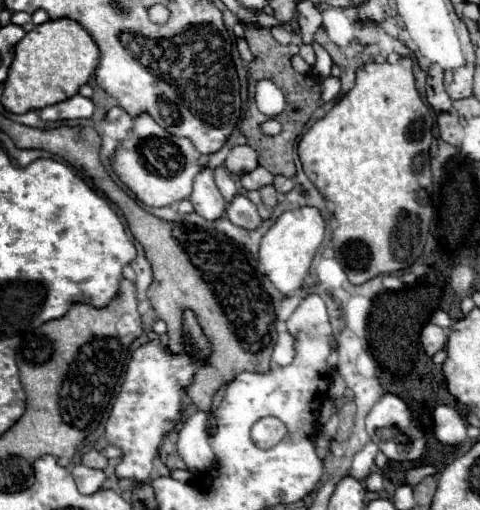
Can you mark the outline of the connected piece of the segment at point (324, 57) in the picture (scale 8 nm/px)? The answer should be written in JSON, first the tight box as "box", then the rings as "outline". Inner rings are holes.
{"box":[312,43,333,79],"outline":[[[314,43],[314,49],[316,49],[316,69],[318,71],[312,71],[318,79],[326,79],[328,75],[330,75],[330,67],[333,65],[333,61],[330,55],[318,45],[318,43]]]}

